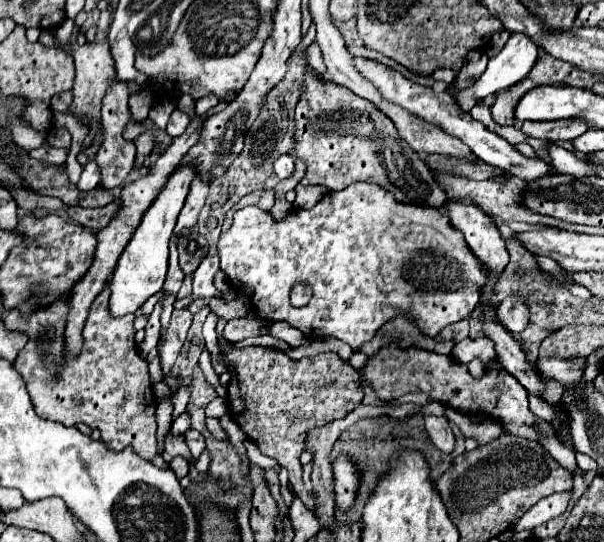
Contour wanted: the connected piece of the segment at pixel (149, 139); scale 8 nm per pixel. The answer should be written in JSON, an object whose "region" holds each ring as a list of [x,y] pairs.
{"region":[[[153,132],[141,134],[141,136],[135,140],[135,146],[137,146],[137,162],[139,162],[137,168],[143,168],[145,156],[151,154],[151,150],[153,150],[153,146],[155,146],[155,136],[153,136]]]}

